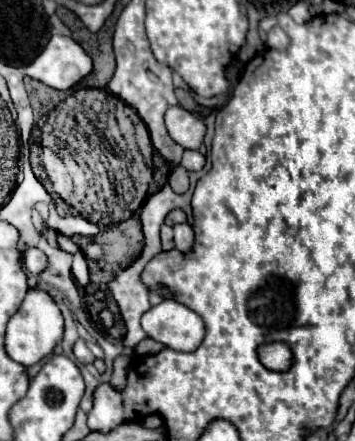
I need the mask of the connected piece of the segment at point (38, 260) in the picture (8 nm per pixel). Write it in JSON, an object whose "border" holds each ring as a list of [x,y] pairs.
{"border":[[[31,247],[23,253],[23,261],[25,261],[25,267],[27,271],[31,271],[33,275],[39,275],[45,267],[47,267],[47,257],[43,251],[39,251],[37,247]]]}

